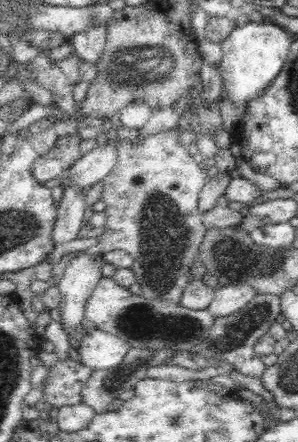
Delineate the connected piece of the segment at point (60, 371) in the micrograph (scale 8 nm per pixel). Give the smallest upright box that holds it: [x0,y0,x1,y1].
[42,359,94,408]

